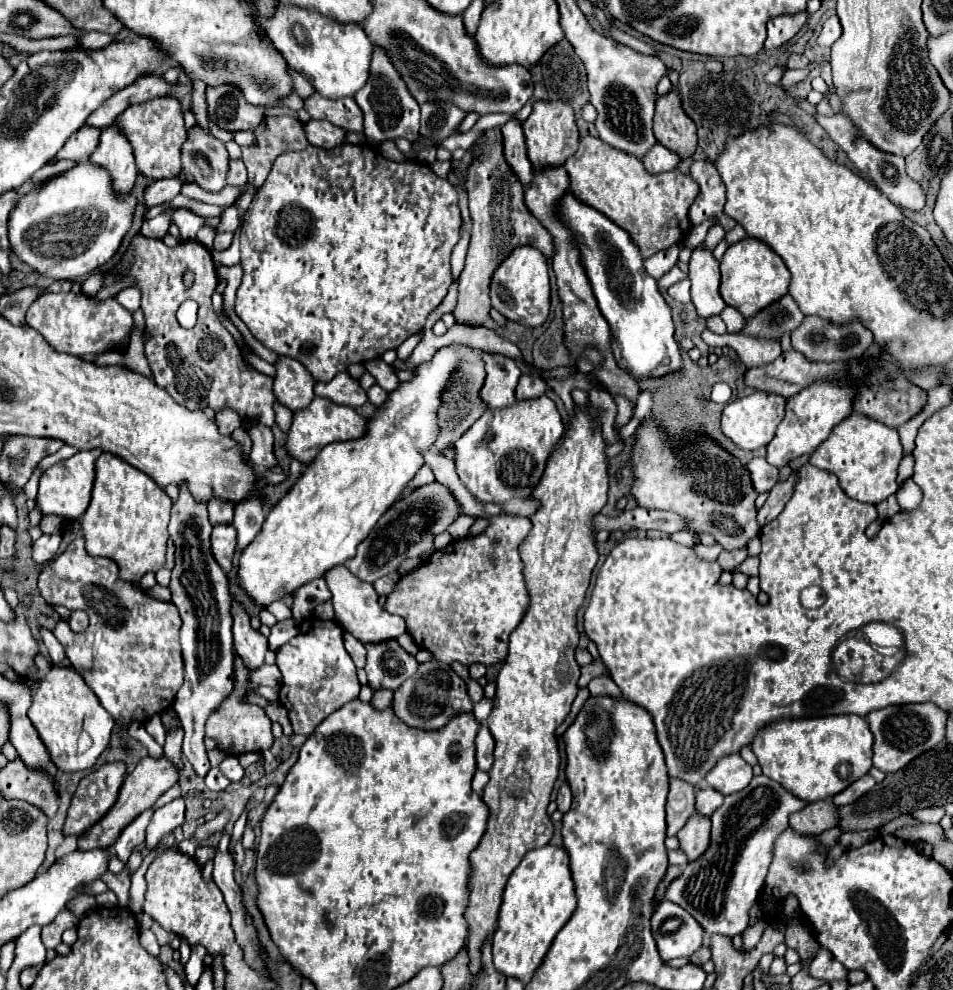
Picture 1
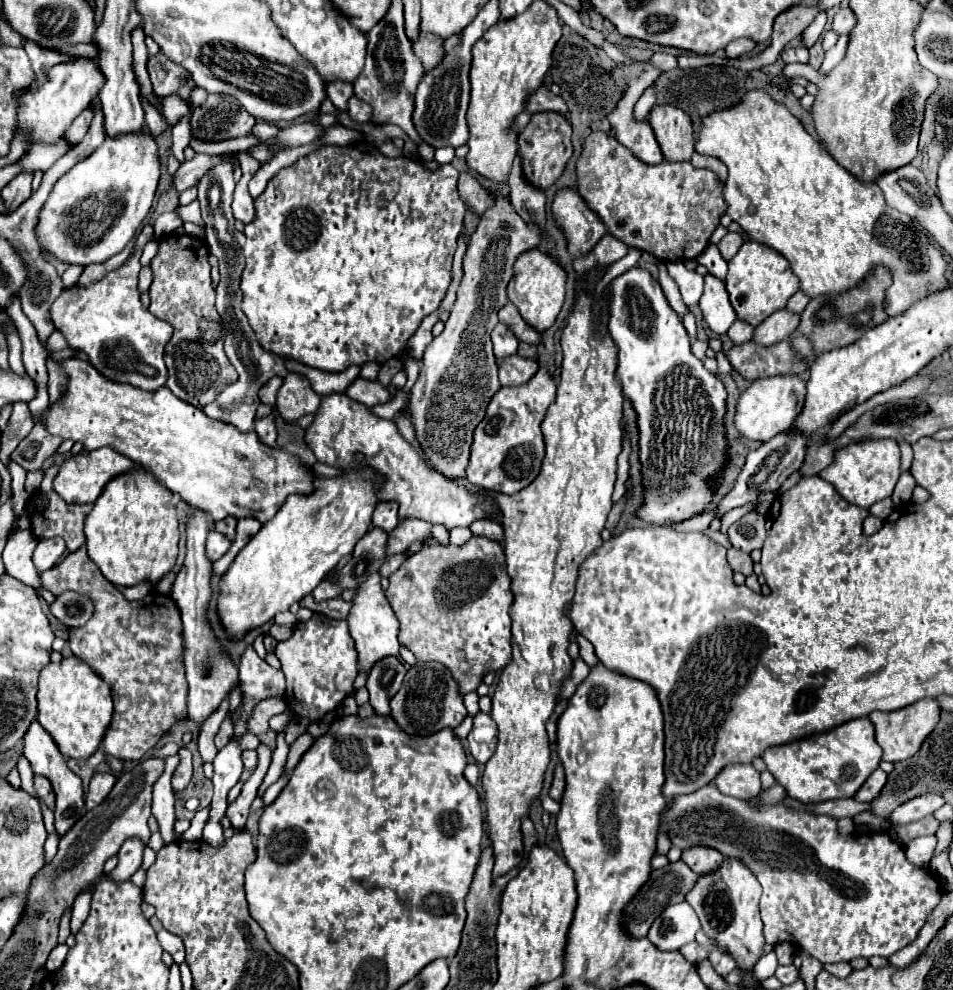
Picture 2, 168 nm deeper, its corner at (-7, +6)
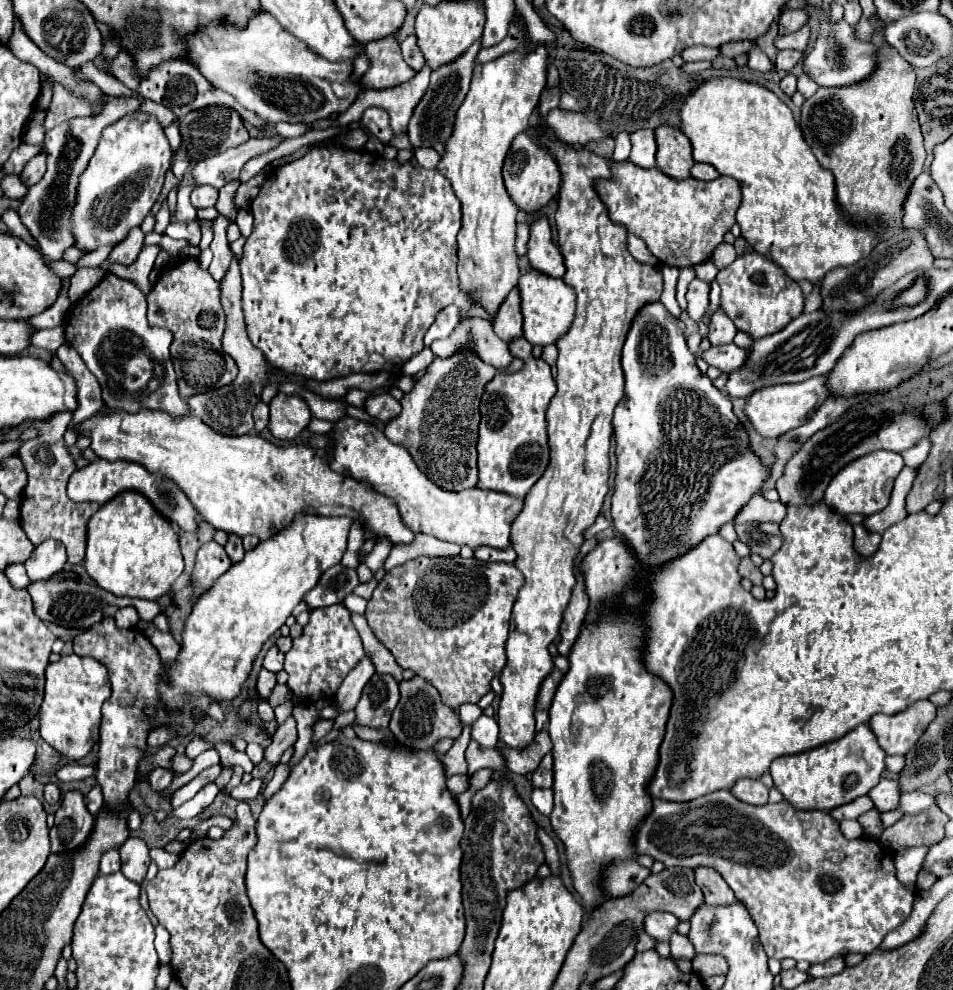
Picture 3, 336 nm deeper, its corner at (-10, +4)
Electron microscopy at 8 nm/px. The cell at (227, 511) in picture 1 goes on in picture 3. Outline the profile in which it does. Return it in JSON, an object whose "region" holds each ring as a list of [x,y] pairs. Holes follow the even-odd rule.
{"region":[[[230,534],[228,536],[228,544],[226,544],[226,552],[228,552],[228,556],[232,558],[234,564],[240,562],[244,558],[244,554],[246,554],[244,548],[242,548],[242,538],[236,536],[236,534]]]}

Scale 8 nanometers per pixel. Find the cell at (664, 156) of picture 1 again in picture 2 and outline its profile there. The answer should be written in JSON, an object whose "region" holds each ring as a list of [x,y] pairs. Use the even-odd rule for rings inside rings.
{"region":[[[647,64],[643,76],[629,80],[625,96],[617,104],[617,108],[607,116],[609,124],[615,128],[615,138],[621,144],[625,144],[645,164],[661,164],[665,158],[653,134],[653,128],[647,122],[637,122],[633,118],[633,109],[643,92],[661,74],[663,74],[661,70]]]}

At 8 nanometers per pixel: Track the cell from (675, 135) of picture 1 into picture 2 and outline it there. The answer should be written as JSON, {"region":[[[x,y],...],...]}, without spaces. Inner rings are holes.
{"region":[[[661,104],[649,112],[649,124],[661,146],[665,160],[689,160],[695,152],[695,134],[691,116],[677,106]]]}

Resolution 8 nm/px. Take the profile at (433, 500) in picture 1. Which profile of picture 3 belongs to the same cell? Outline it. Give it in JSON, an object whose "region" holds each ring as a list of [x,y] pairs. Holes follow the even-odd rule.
{"region":[[[336,564],[334,568],[324,570],[318,584],[304,596],[304,602],[310,610],[332,606],[344,602],[344,596],[350,594],[358,584],[360,582],[356,578],[356,570],[348,570]]]}

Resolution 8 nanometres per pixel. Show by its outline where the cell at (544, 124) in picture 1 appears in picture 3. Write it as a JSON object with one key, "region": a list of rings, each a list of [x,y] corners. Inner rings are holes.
{"region":[[[530,128],[528,132],[518,134],[512,140],[512,146],[510,146],[508,154],[506,154],[504,168],[502,168],[502,178],[504,178],[504,186],[506,186],[508,196],[526,214],[534,214],[540,208],[544,208],[560,190],[558,164],[552,158],[552,154],[536,142],[538,134],[540,134],[538,128]]]}

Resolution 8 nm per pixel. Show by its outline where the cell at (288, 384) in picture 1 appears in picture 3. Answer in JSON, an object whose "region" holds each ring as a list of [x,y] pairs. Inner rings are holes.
{"region":[[[276,394],[270,402],[270,432],[278,440],[294,440],[312,420],[310,408],[298,396]]]}

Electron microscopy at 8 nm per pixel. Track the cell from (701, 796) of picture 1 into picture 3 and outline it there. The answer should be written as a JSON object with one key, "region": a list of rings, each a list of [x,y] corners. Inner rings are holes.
{"region":[[[718,790],[690,802],[654,798],[650,814],[636,828],[634,850],[636,854],[652,856],[666,868],[686,866],[694,870],[698,866],[710,866],[718,870],[734,890],[736,900],[742,902],[752,916],[766,956],[776,960],[794,958],[796,962],[806,960],[820,964],[850,952],[870,954],[880,946],[882,938],[898,928],[912,912],[916,898],[914,892],[906,890],[894,878],[892,852],[878,840],[844,838],[838,822],[828,812],[796,810],[786,800],[750,806],[740,802],[730,790]]]}

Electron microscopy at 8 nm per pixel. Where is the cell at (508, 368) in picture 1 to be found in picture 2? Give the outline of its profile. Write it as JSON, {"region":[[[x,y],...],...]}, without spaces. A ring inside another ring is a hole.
{"region":[[[499,322],[499,324],[495,326],[491,338],[493,338],[493,350],[495,350],[497,360],[503,360],[503,358],[507,358],[507,356],[517,354],[519,340],[509,332],[509,328],[507,328],[505,324]]]}

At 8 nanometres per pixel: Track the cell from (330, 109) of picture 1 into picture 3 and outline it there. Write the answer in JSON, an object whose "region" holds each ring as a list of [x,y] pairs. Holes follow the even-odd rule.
{"region":[[[368,108],[362,116],[362,124],[380,140],[380,142],[388,142],[394,136],[390,127],[390,118],[384,110],[376,110],[376,108]]]}

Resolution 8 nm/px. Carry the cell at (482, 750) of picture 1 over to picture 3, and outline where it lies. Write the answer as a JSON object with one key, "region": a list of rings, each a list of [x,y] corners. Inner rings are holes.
{"region":[[[482,714],[472,724],[472,738],[484,748],[494,748],[498,742],[498,722],[494,718],[488,718]]]}

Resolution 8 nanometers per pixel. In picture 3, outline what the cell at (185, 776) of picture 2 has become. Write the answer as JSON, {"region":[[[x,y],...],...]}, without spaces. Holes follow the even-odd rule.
{"region":[[[154,768],[150,772],[150,776],[148,776],[148,782],[150,782],[152,790],[164,790],[172,780],[174,780],[174,774],[172,772],[164,772],[162,768]]]}

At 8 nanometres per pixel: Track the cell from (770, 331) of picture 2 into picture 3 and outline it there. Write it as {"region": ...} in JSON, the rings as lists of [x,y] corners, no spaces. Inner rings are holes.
{"region":[[[814,282],[814,288],[806,300],[806,306],[804,306],[804,312],[812,312],[812,310],[818,310],[822,306],[822,298],[820,298],[820,282]]]}

